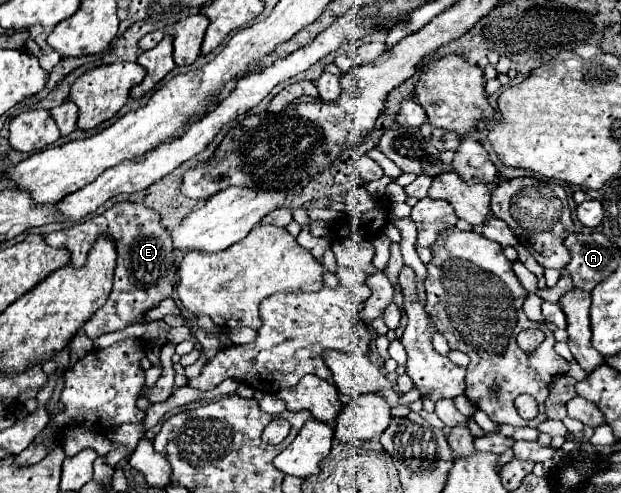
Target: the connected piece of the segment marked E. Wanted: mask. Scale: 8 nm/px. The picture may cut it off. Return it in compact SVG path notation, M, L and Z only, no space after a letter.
M120 202L114 208L106 210L100 216L90 218L88 222L74 224L68 230L52 232L44 240L52 248L66 248L72 254L70 264L78 268L78 264L86 262L88 252L92 250L94 242L98 236L108 236L116 244L116 272L114 272L114 288L104 304L92 320L84 324L84 332L90 340L106 334L106 332L116 332L122 330L134 322L140 322L144 312L148 308L156 308L162 300L174 296L176 288L176 254L172 246L172 238L168 230L160 224L160 214L144 204L134 204L134 202Z

